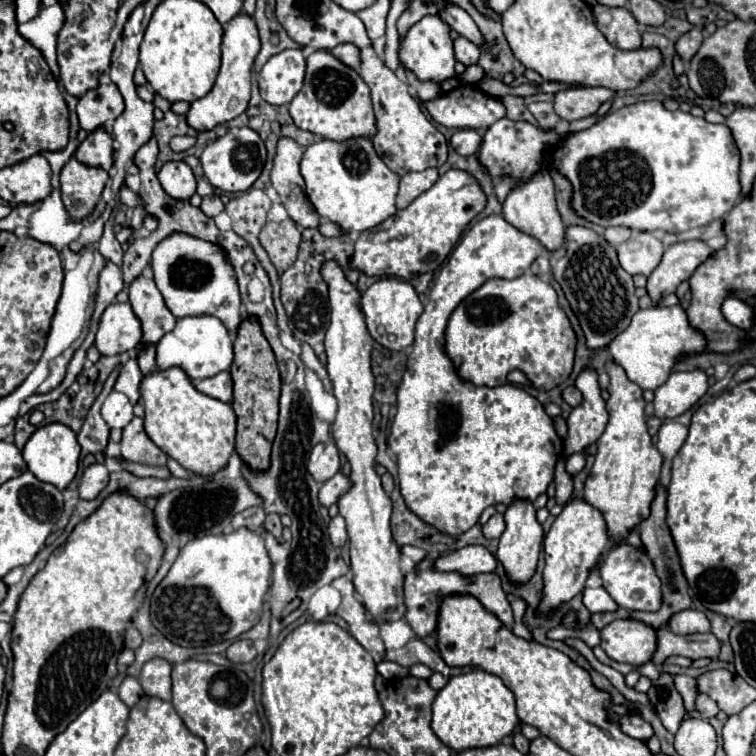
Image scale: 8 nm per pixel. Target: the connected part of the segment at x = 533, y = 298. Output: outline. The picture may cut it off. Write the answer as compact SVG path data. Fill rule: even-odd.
M524 273L516 279L488 279L482 287L470 293L450 315L446 327L446 355L452 359L460 379L474 385L498 387L506 383L506 375L512 369L520 369L540 391L550 391L562 385L574 367L576 357L576 331L564 309L558 305L554 287L532 273Z

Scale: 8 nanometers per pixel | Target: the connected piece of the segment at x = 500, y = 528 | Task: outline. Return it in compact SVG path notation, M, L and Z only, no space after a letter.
M496 513L488 519L488 523L482 527L484 531L484 537L488 539L498 539L502 533L504 533L504 515L502 513Z

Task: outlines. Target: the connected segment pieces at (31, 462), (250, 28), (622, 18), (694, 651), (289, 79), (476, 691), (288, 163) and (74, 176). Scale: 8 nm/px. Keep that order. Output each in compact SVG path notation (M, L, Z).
M50 423L50 425L42 425L38 427L32 437L26 441L24 449L22 449L24 461L28 465L28 469L46 483L52 483L54 487L58 487L60 491L64 491L72 479L78 473L78 459L80 459L80 445L76 441L76 433L70 427L64 427L62 423Z
M240 13L236 15L226 27L224 27L224 39L222 39L222 67L218 73L218 79L212 87L212 91L202 97L192 101L190 111L186 113L186 121L192 129L200 131L210 131L220 123L232 121L238 115L242 115L248 107L250 101L250 77L252 77L252 65L254 59L260 51L260 39L258 39L258 29L254 25L254 21Z
M594 7L594 21L600 33L618 49L636 51L642 47L642 35L632 13L624 7Z
M662 627L658 631L658 649L654 653L654 663L662 665L670 655L682 655L688 659L710 657L716 659L720 653L720 641L712 633L694 633L694 635L676 635L670 629Z
M286 49L266 61L260 71L258 85L264 101L272 105L288 105L304 85L306 59L300 49Z
M472 669L468 673L450 677L446 687L438 691L432 705L432 731L446 747L454 751L498 745L504 737L512 735L516 725L518 715L514 693L502 683L500 677L482 669Z
M284 137L278 141L274 167L272 167L272 187L278 191L288 215L300 227L318 227L320 215L308 201L304 193L304 179L300 175L302 147L292 139Z
M72 157L60 173L60 191L68 213L78 221L88 217L94 211L106 181L108 173L102 167L88 167Z

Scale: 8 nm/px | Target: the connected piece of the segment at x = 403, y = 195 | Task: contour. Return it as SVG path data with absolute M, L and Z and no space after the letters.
M426 169L420 173L406 173L400 179L400 191L396 197L396 207L404 209L408 207L418 195L428 191L438 179L438 169Z

